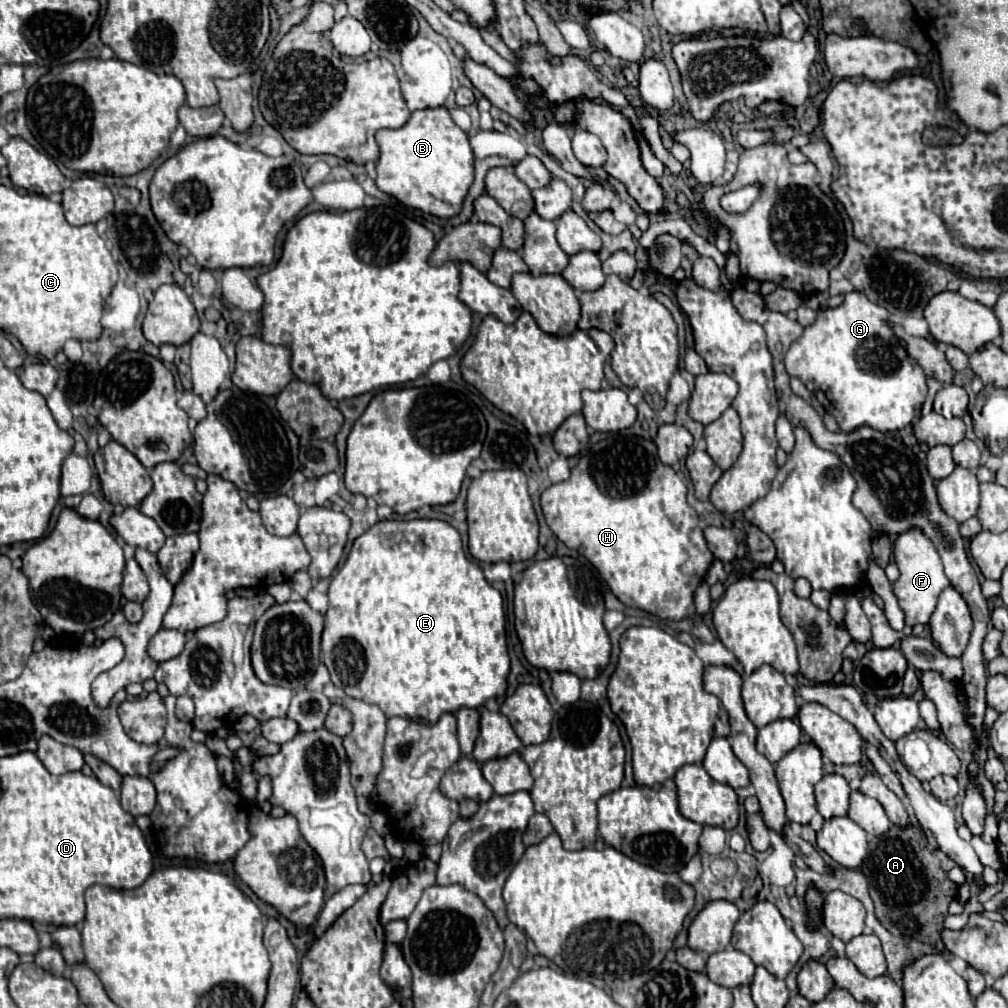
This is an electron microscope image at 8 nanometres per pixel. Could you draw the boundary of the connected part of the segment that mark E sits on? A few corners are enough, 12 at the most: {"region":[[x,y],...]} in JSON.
{"region":[[438,519],[332,576],[322,661],[386,717],[506,693],[502,595]]}

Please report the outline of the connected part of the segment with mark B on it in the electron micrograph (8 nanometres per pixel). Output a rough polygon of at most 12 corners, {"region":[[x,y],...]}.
{"region":[[448,109],[380,129],[376,185],[456,217],[474,181]]}

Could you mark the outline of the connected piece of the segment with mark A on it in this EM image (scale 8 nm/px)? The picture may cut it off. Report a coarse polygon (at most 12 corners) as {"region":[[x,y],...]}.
{"region":[[920,827],[870,841],[860,871],[878,921],[942,949],[956,863]]}

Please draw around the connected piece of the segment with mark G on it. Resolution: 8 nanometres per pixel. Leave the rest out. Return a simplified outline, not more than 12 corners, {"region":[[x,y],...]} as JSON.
{"region":[[864,293],[788,349],[842,431],[904,429],[926,373]]}

